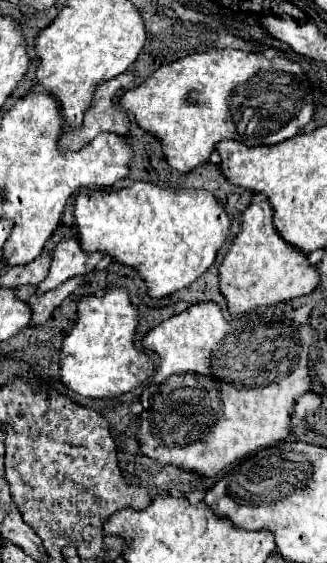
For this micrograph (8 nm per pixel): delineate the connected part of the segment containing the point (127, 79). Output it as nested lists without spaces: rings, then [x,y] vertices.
[[[126,70],[122,74],[118,74],[116,78],[104,82],[98,86],[94,102],[90,106],[90,110],[86,110],[84,114],[84,122],[78,130],[66,132],[60,138],[60,144],[64,148],[80,148],[84,144],[88,144],[98,132],[116,132],[116,134],[128,134],[130,128],[130,120],[128,114],[124,110],[114,108],[114,98],[118,96],[116,92],[120,90],[128,90],[134,88],[138,80],[138,74],[132,70]]]

